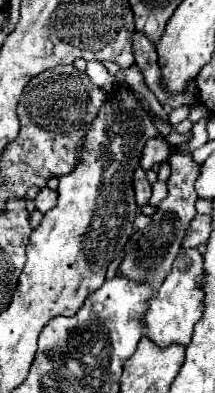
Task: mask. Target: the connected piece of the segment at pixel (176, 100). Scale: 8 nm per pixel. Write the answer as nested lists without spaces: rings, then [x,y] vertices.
[[[134,32],[132,50],[134,50],[134,56],[136,56],[136,64],[138,64],[138,68],[144,74],[146,86],[156,94],[160,104],[170,106],[170,108],[178,108],[182,104],[188,104],[188,106],[196,104],[196,100],[192,100],[192,96],[184,96],[184,92],[172,94],[172,96],[166,92],[164,84],[160,82],[162,76],[158,76],[160,68],[158,68],[158,62],[156,62],[156,48],[154,48],[154,44],[144,34]]]

